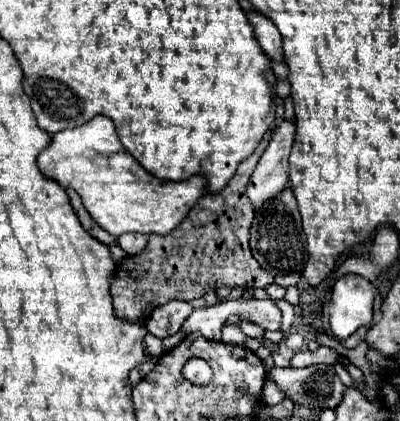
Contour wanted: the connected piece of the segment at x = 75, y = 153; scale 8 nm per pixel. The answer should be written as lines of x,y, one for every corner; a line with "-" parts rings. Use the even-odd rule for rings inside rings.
96,116
82,126
56,132
50,146
40,152
38,168
62,188
72,186
80,194
90,216
112,236
118,238
126,232
168,234
206,192
206,178
198,174
182,182
158,180
122,148
114,122
106,116

